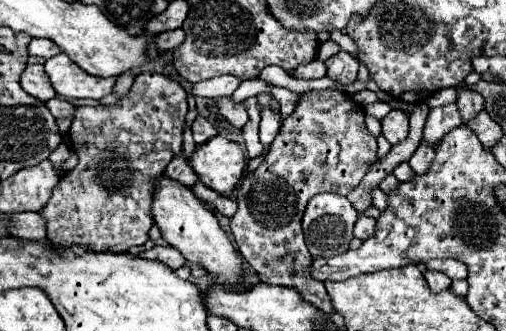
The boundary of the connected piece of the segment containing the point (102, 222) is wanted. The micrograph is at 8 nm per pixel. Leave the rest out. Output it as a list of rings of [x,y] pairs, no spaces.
[[[145,72],[141,76],[135,78],[133,88],[129,90],[129,94],[121,100],[117,100],[117,104],[113,106],[77,106],[75,116],[73,116],[73,124],[69,130],[69,138],[71,138],[71,146],[73,152],[79,156],[79,164],[75,170],[67,172],[61,182],[55,186],[53,196],[49,200],[49,204],[41,210],[41,216],[47,220],[47,238],[59,246],[71,246],[71,244],[81,244],[81,246],[89,246],[91,250],[101,250],[101,252],[127,252],[131,246],[143,246],[149,240],[149,228],[153,226],[153,218],[151,218],[151,196],[153,196],[153,182],[163,176],[165,166],[179,154],[183,154],[183,140],[181,140],[181,132],[185,126],[185,114],[187,114],[187,92],[173,80],[169,80],[163,74],[153,74],[153,72]]]

